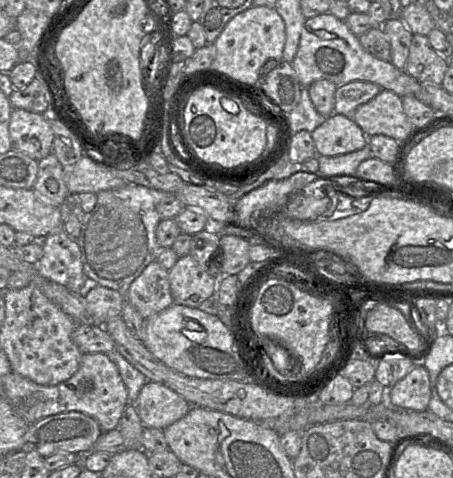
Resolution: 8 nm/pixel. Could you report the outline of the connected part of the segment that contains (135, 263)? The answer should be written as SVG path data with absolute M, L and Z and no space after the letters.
M126 184L119 189L104 190L97 193L94 209L85 213L82 228L76 239L81 252L84 274L96 284L119 292L126 300L131 282L156 257L160 246L156 241L156 228L160 216L156 211L157 204L165 197L166 192L147 188L138 184Z

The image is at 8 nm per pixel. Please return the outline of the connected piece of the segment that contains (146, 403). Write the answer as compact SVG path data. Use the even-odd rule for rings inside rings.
M147 380L140 389L135 402L130 403L136 408L144 427L161 430L164 430L166 427L183 418L192 407L182 396L172 389L163 384L149 380Z

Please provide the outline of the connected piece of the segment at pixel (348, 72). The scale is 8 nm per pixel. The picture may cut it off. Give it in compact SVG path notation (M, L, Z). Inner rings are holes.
M329 12L305 20L298 50L291 64L302 87L308 87L318 80L329 80L337 86L365 81L400 97L414 96L419 99L419 81L404 70L395 68L390 61L377 59L365 51L358 36L350 31L346 22Z

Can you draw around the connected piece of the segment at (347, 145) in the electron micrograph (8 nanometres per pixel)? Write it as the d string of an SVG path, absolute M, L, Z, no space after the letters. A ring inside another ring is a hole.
M333 113L312 133L316 154L334 157L362 149L368 144L368 136L353 121Z

